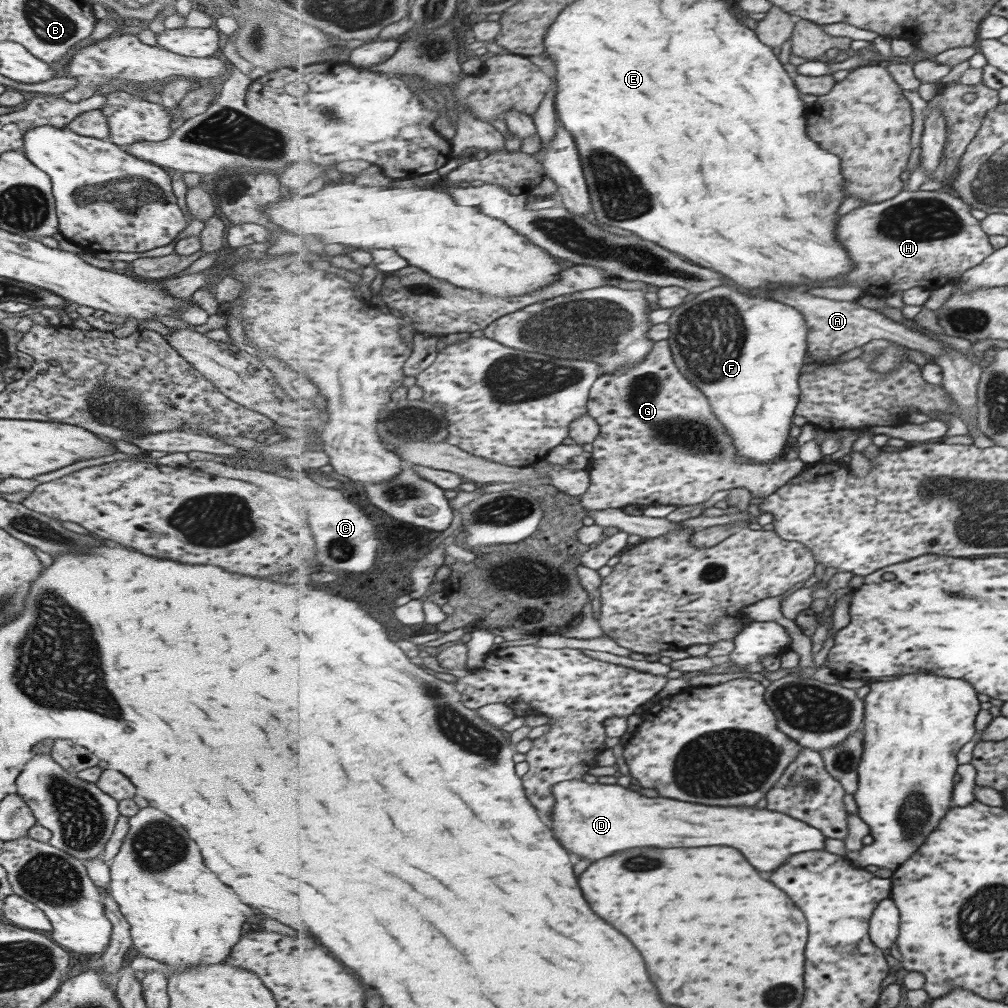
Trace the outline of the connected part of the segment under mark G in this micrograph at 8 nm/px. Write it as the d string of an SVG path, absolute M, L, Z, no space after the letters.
M669 340L658 341L649 357L645 361L632 367L623 367L621 370L616 370L615 374L604 374L595 382L594 389L590 394L590 401L588 404L588 413L600 423L599 436L593 442L592 462L589 467L589 474L591 477L591 486L589 490L581 496L581 504L585 510L605 510L605 508L625 508L629 504L634 504L638 507L646 508L649 506L664 506L667 504L673 504L678 506L687 506L691 504L701 504L711 500L711 496L719 490L731 490L731 488L744 487L751 496L759 498L767 498L774 492L777 492L778 488L785 486L792 478L795 478L801 473L806 464L803 460L780 460L777 463L771 464L745 464L737 460L737 448L733 444L733 438L731 434L727 432L727 428L721 424L719 417L715 414L713 408L711 408L711 402L709 398L699 390L697 386L690 379L687 379L682 374L682 370L677 366L674 358L674 352L671 350L671 344Z

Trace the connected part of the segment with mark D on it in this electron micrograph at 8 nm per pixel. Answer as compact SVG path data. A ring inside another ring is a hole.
M581 779L563 781L553 788L557 801L553 830L559 834L563 846L573 850L581 860L597 862L615 852L643 846L733 846L747 854L747 860L757 870L771 872L793 854L825 848L827 836L817 827L771 810L701 806L673 798L649 798L619 784L589 783Z

